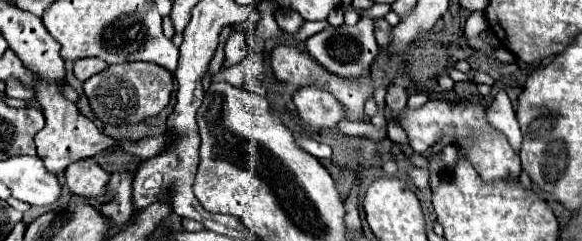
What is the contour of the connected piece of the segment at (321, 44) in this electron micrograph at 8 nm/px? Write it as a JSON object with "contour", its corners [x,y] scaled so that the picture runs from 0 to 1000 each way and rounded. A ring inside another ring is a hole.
{"contour":[[[620,75],[610,108],[596,108],[596,100],[589,100],[582,116],[565,108],[562,124],[527,158],[524,199],[552,274],[558,274],[562,290],[569,290],[582,315],[596,315],[596,324],[631,315],[634,274],[641,266],[641,241],[648,241],[648,224],[651,224],[651,191],[641,149],[641,83],[637,75]]]}

